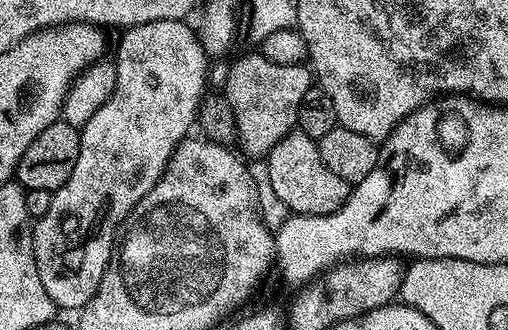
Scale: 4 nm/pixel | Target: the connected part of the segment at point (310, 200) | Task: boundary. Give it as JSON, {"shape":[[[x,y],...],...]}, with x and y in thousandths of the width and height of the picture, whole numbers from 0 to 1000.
{"shape":[[[589,394],[565,403],[541,442],[530,458],[530,470],[518,497],[530,530],[533,576],[541,576],[541,600],[557,612],[557,624],[571,642],[589,655],[638,655],[646,658],[648,645],[667,636],[671,618],[687,597],[691,564],[667,527],[652,527],[636,491],[636,479],[624,452],[624,427],[604,418]]]}

